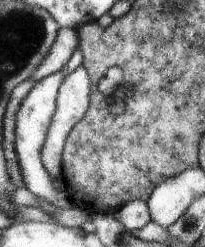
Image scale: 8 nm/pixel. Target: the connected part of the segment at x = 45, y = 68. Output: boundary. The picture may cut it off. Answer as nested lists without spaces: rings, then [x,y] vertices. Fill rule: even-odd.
[[[59,28],[57,30],[55,41],[50,45],[48,52],[42,57],[42,60],[33,68],[29,78],[31,81],[40,80],[46,75],[52,74],[69,61],[72,51],[78,45],[78,35],[76,29]]]

